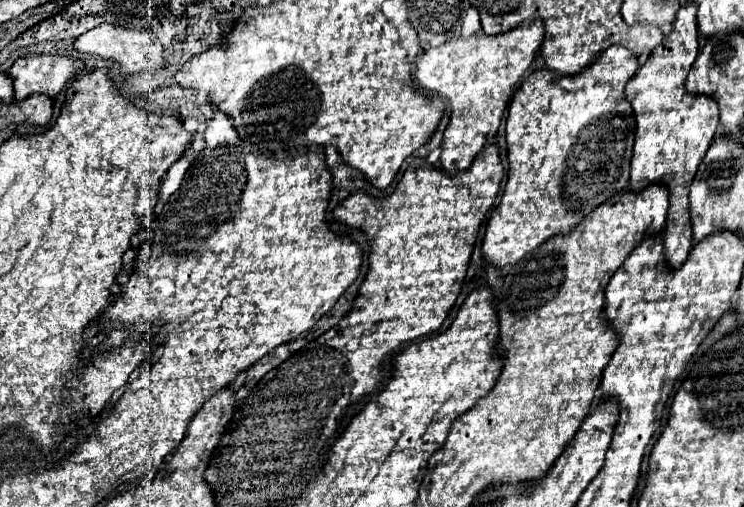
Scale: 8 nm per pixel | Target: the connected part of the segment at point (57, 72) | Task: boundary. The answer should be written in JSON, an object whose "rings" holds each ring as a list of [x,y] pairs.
{"rings":[[[60,55],[22,57],[8,71],[14,81],[14,101],[22,101],[32,93],[56,97],[64,89],[64,85],[82,69],[82,61]]]}

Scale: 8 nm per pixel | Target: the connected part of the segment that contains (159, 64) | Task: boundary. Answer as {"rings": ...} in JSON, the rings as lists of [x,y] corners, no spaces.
{"rings":[[[102,23],[98,27],[94,27],[92,31],[80,35],[74,41],[74,49],[78,53],[86,53],[86,55],[94,55],[98,59],[112,59],[120,65],[120,75],[128,77],[128,75],[138,75],[142,71],[156,71],[164,67],[164,57],[162,57],[162,45],[158,41],[158,37],[154,37],[152,31],[144,31],[144,29],[124,29],[124,27],[114,27],[108,23]]]}

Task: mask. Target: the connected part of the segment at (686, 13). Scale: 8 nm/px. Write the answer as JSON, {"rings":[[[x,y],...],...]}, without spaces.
{"rings":[[[686,5],[678,11],[670,35],[662,41],[660,47],[652,51],[646,63],[626,85],[626,101],[630,101],[636,119],[630,189],[642,191],[654,181],[666,185],[670,209],[662,239],[670,269],[678,269],[692,249],[688,187],[718,129],[718,105],[714,103],[714,99],[710,99],[708,95],[690,95],[684,89],[688,69],[698,55],[696,11],[696,5]]]}

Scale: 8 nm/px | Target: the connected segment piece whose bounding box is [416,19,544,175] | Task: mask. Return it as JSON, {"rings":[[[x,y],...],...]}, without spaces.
{"rings":[[[526,19],[516,29],[500,35],[478,33],[472,37],[456,37],[426,51],[416,63],[416,79],[420,89],[444,97],[452,111],[444,131],[440,165],[446,175],[466,171],[474,157],[492,143],[504,109],[508,107],[526,69],[538,55],[544,39],[544,23]]]}

